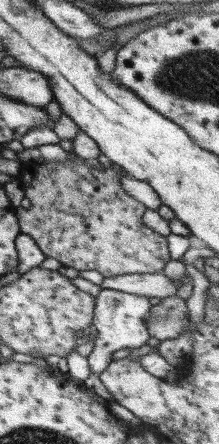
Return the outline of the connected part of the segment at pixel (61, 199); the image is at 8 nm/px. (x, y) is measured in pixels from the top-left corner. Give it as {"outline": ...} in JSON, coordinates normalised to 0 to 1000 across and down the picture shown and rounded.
{"outline":[[[361,356],[352,365],[96,365],[96,383],[78,394],[137,450],[132,471],[87,471],[91,527],[114,525],[174,550],[205,579],[260,583],[301,601],[338,601],[361,610],[447,610],[489,622],[584,617],[689,617],[731,613],[781,586],[763,554],[763,534],[712,525],[653,500],[671,473],[639,453],[584,441],[548,414],[566,392],[543,381],[475,378],[447,383]]]}

